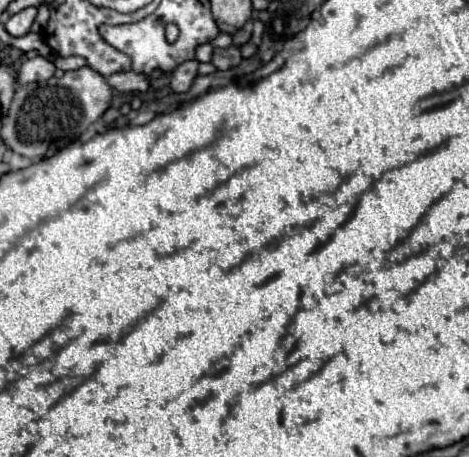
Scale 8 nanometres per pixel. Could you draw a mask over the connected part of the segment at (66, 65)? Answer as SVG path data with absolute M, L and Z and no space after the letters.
M58 56L58 58L54 60L54 64L56 64L58 68L62 68L62 70L78 70L78 68L86 66L86 60L84 60L84 58L78 58L78 56L70 56L70 58Z

